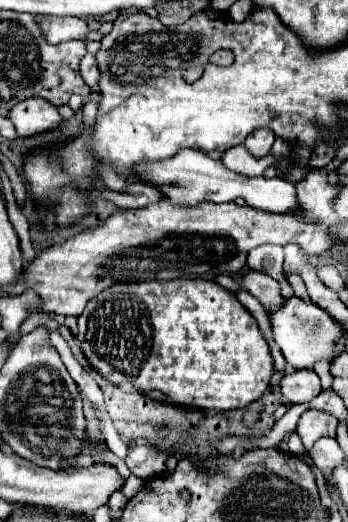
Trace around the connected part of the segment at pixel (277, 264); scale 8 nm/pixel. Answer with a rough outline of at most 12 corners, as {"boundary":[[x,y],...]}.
{"boundary":[[262,245],[248,253],[246,267],[264,271],[290,297],[282,245]]}

